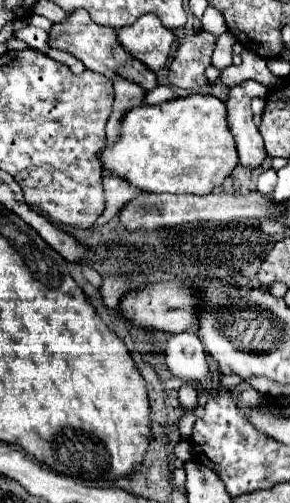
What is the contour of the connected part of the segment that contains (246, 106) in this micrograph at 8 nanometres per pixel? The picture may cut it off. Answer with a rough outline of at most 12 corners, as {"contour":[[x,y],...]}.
{"contour":[[256,81],[230,89],[226,101],[240,165],[260,169],[268,157],[252,123],[252,97],[270,93]]}

